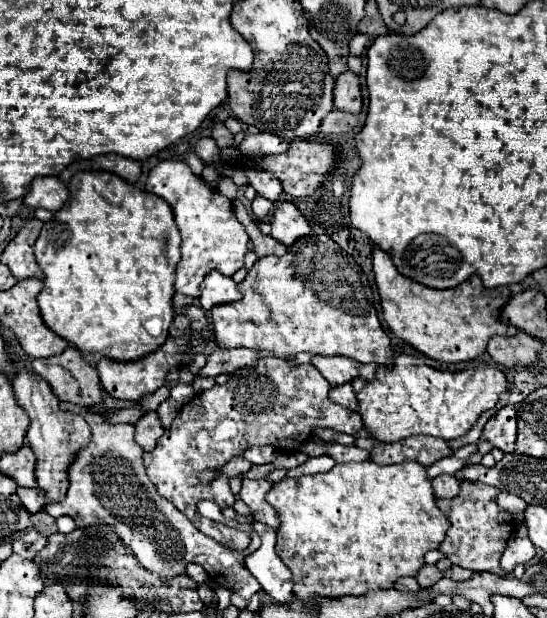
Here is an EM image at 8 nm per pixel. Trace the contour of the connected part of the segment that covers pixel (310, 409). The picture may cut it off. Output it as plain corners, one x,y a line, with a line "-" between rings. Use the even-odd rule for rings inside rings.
273,357
273,365
257,365
247,371
235,371
225,385
213,385
185,403
171,427
157,441
157,447
143,453
147,477
157,487
157,493
191,519
201,533
229,549
241,551
247,547
249,535
201,517
197,503
209,499
221,509
233,505
235,497
229,489
229,479
221,473
221,467
231,457
243,455
243,451
251,445
275,445
277,449
287,449
285,453
295,453
309,439
313,427
331,427
341,433
357,435
363,427
361,415
331,403
327,395
329,389
331,385
327,379
323,379
311,363
295,365
281,357
-
207,469
217,471
217,477
203,483
199,475

